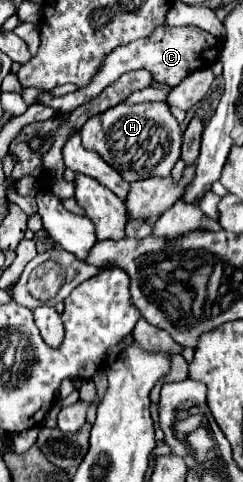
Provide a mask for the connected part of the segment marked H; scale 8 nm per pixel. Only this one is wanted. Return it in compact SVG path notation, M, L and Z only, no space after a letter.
M147 102L135 106L115 106L99 116L89 118L81 128L83 148L95 150L115 168L127 182L145 180L151 176L171 176L173 164L181 156L181 130L169 106L163 102Z

